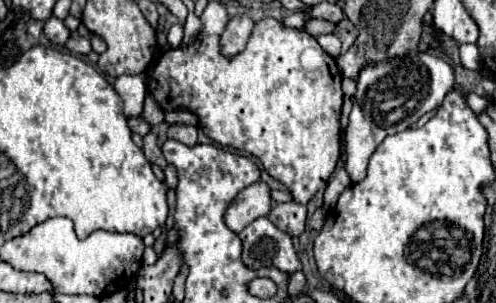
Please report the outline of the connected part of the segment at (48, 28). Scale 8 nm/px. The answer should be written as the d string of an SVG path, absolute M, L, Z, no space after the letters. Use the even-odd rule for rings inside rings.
M50 18L46 24L44 24L44 34L50 38L52 44L58 44L58 46L64 46L68 36L70 36L70 30L64 26L62 20L58 18Z

